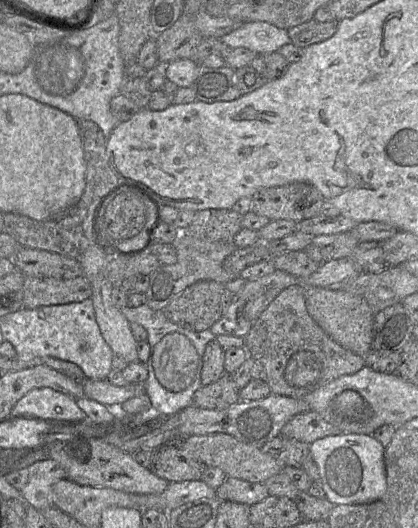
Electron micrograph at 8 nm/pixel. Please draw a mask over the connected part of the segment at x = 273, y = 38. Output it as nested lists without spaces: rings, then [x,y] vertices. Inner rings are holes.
[[[265,21],[244,23],[220,40],[232,49],[244,47],[256,55],[277,52],[282,46],[292,43],[288,30]]]

